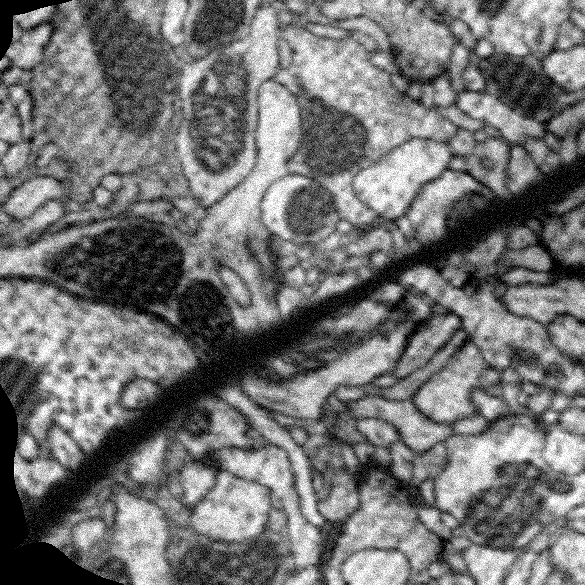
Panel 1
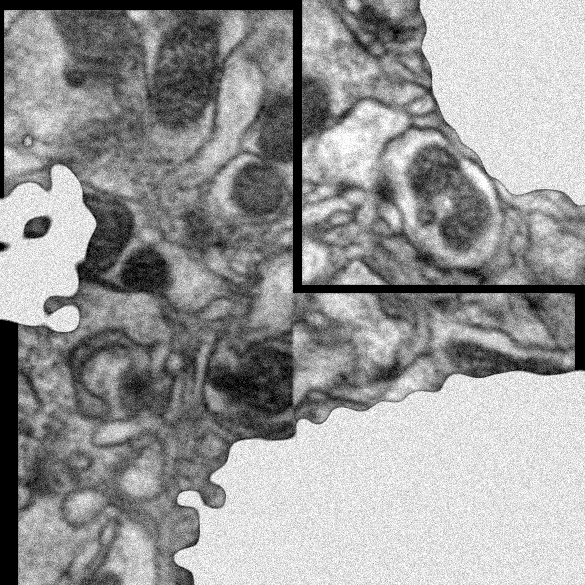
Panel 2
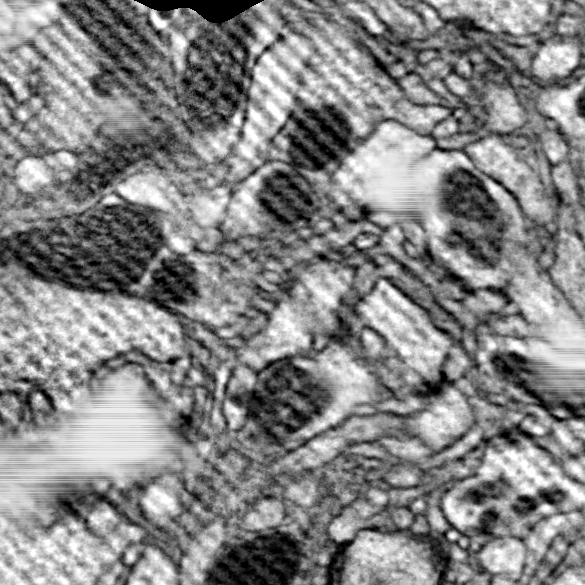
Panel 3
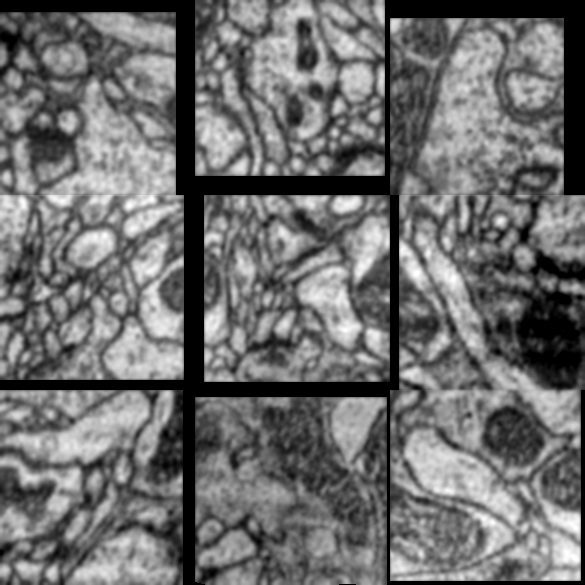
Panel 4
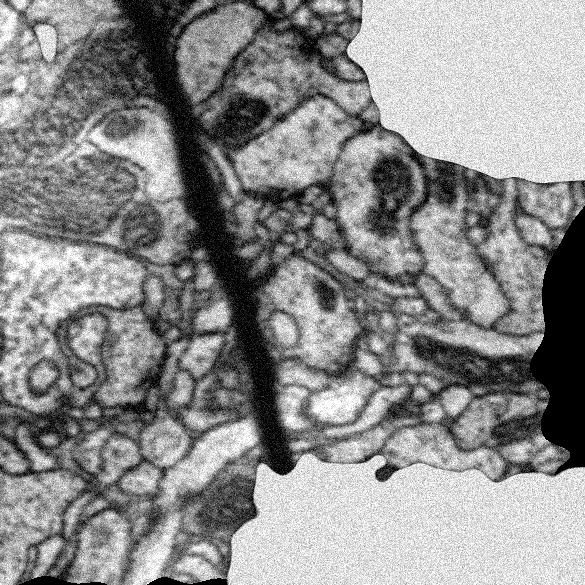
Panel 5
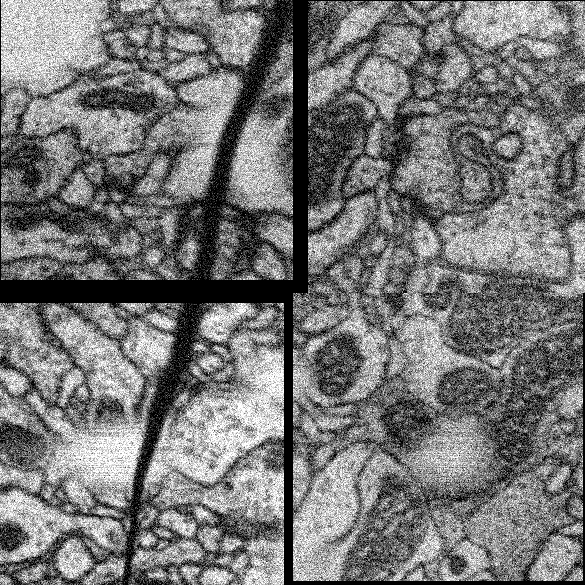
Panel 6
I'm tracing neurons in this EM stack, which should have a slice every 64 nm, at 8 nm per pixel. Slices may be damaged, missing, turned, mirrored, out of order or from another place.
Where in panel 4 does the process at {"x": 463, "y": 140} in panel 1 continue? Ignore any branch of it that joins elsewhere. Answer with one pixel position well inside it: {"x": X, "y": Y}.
{"x": 120, "y": 301}

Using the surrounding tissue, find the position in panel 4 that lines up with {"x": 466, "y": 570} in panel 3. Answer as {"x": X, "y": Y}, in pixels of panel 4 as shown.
{"x": 368, "y": 120}

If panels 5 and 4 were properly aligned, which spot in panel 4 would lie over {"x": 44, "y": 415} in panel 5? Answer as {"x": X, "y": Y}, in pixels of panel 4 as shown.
{"x": 20, "y": 128}

